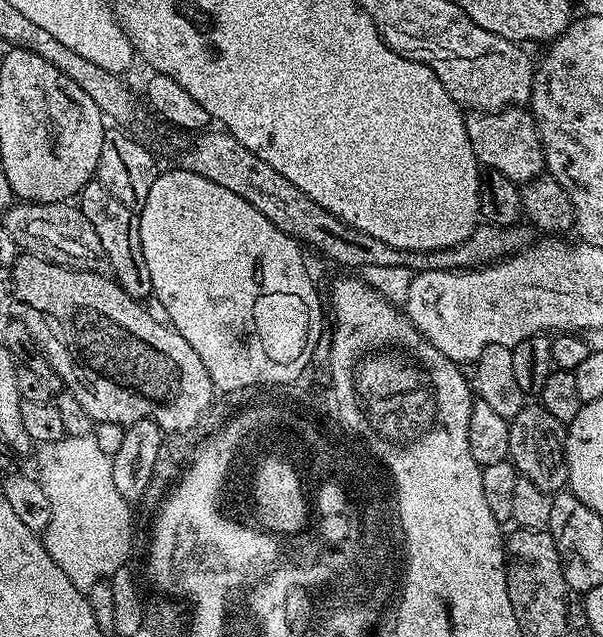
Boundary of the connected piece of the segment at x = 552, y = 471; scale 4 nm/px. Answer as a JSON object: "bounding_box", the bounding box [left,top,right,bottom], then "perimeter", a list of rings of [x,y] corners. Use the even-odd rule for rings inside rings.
{"bounding_box":[509,401,567,493],"perimeter":[[[531,401],[523,406],[517,417],[509,420],[509,462],[514,465],[522,478],[533,481],[537,489],[548,493],[567,487],[567,429],[549,409]]]}

